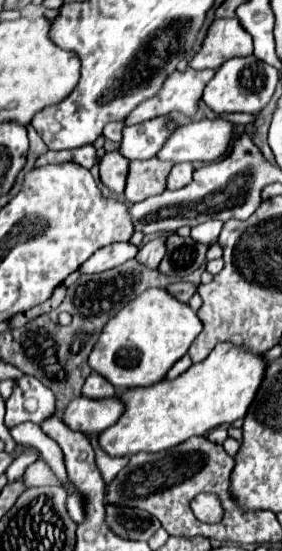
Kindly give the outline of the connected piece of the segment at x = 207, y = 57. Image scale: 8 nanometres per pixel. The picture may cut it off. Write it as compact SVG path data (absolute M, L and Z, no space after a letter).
M237 19L213 21L201 51L191 59L193 69L219 69L227 59L253 55L253 39Z

